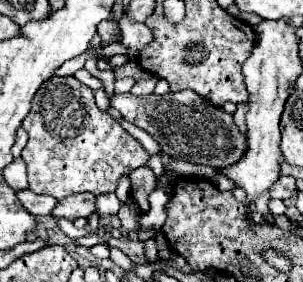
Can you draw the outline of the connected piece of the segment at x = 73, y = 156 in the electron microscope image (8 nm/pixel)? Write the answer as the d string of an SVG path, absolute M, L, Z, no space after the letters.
M54 76L48 82L44 82L44 86L40 86L40 90L36 92L32 110L24 118L22 128L28 132L28 144L22 150L22 158L28 164L28 188L34 194L48 194L56 200L78 192L116 192L118 180L122 176L128 176L132 170L140 166L146 166L146 162L150 160L150 154L142 148L142 144L134 140L110 114L102 112L94 102L92 90L78 82L74 76Z

